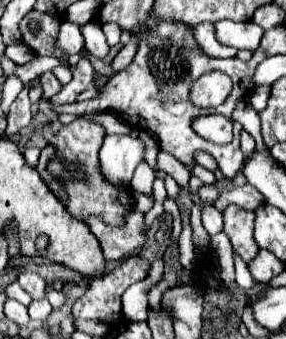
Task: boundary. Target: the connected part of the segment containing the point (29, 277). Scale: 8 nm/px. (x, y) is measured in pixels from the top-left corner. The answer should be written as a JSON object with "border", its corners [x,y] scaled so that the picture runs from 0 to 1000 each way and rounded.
{"border":[[[73,799],[59,817],[66,841],[115,876],[115,882],[150,882],[157,876],[157,829],[129,805]]]}

